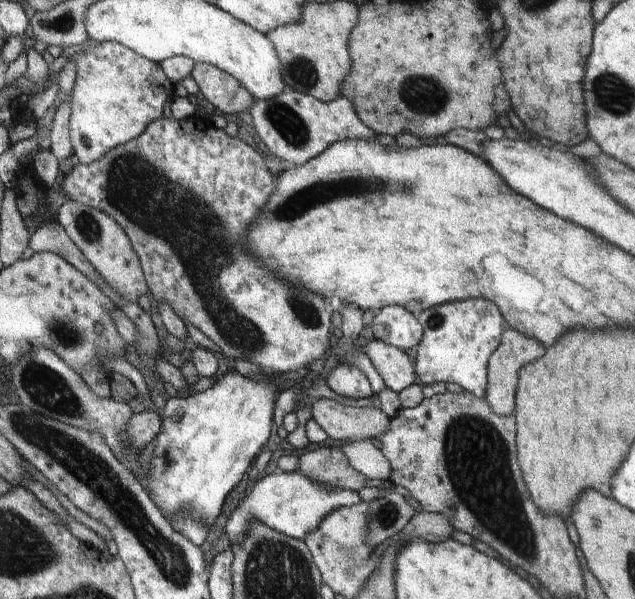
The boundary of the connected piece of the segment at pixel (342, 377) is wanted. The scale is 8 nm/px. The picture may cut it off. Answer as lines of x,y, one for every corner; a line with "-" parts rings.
338,364
327,376
327,386
335,394
345,398
369,398
373,396
373,389
369,379
361,368
355,365

